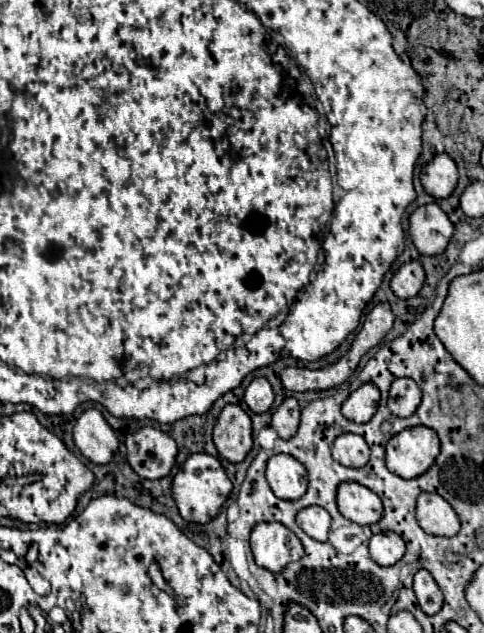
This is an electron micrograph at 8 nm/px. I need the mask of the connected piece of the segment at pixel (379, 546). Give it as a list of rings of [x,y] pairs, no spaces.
[[[393,531],[377,533],[369,541],[369,553],[371,553],[375,563],[387,567],[387,565],[397,563],[403,557],[405,541],[397,533],[393,533]]]

